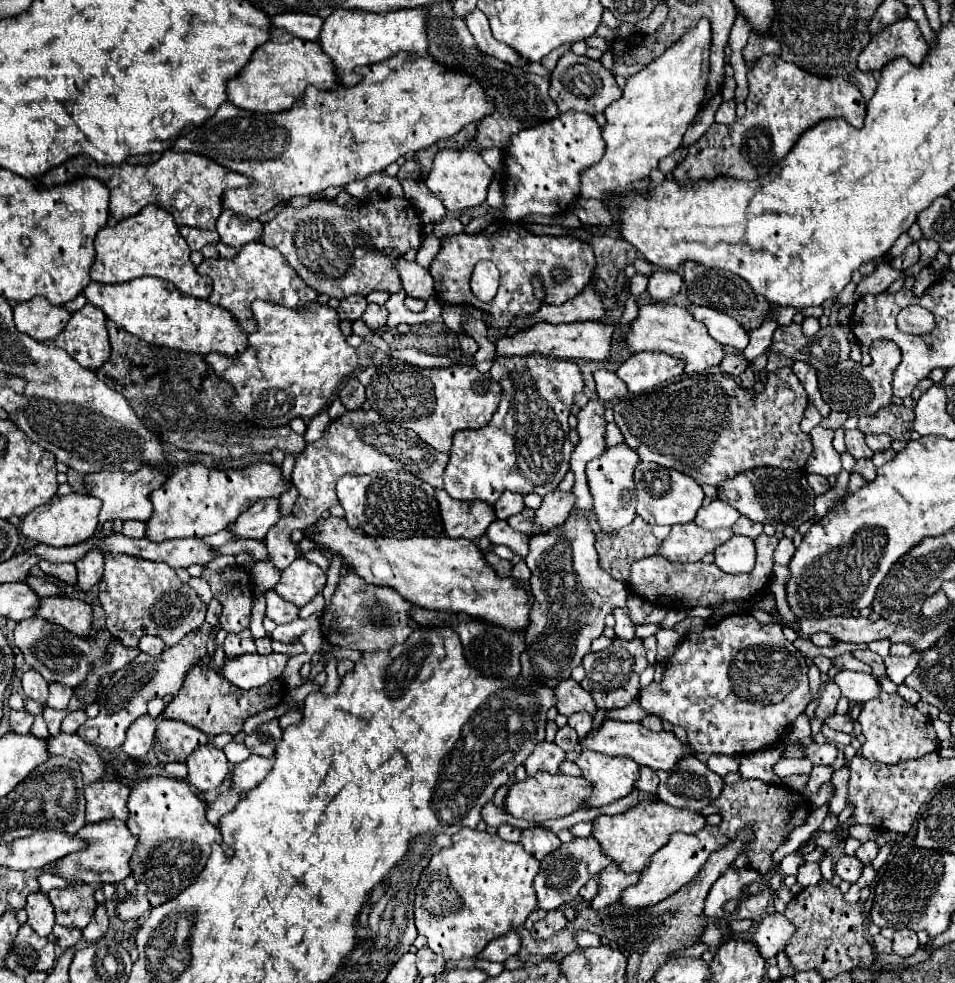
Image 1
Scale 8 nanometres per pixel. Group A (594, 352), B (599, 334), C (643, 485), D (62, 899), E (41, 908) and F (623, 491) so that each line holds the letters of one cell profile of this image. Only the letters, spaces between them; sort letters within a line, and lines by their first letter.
A B
C
D
E
F

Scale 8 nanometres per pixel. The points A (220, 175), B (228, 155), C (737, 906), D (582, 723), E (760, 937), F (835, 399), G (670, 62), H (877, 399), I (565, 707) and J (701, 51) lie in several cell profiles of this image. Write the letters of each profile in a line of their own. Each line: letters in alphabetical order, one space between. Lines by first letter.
A
B
C
D
E
F H
G J
I

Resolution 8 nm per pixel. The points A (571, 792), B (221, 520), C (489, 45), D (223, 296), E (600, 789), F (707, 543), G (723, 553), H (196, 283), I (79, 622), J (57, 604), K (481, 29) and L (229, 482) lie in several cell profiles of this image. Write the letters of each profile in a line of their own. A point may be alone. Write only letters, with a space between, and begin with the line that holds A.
A
B L
C K
D
E
F
G
H
I J

